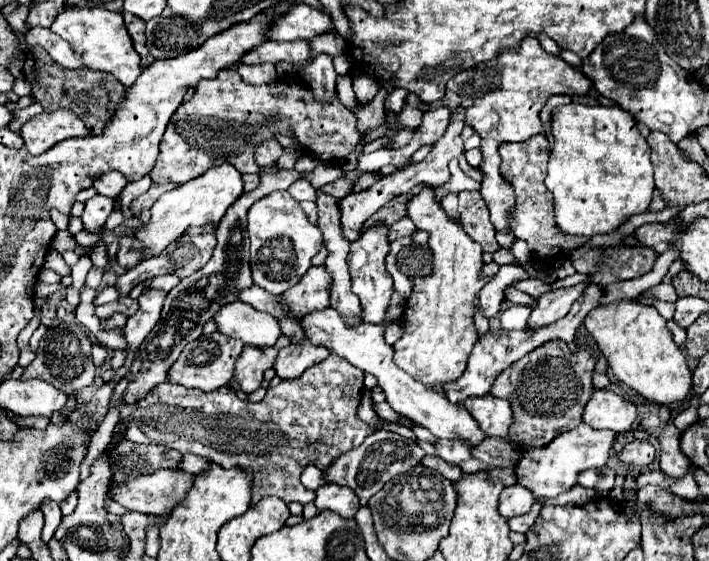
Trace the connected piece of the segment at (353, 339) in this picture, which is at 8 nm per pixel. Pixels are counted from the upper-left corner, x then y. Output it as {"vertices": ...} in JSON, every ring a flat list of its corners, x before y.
{"vertices":[[331,306,317,310,317,312,309,312,299,322,301,322,301,328,305,332,305,338,311,340,311,344,323,346,329,352,345,358,355,368,361,368,363,372,373,374,379,380,379,386,383,388,389,406,393,410,397,410,399,414,409,416,417,424,423,424,425,428,429,428,433,436,437,436,437,438,463,438,463,440,469,440,473,446,477,446,485,438,479,424,475,424,475,420,471,418,471,414,465,408,457,408,447,398,439,396,437,392,423,388,423,384,419,384,417,380,411,380,411,376,407,376,407,372,403,372,393,362,393,346,385,342,385,328,379,328,375,324,347,326,343,316,339,316,339,312]]}

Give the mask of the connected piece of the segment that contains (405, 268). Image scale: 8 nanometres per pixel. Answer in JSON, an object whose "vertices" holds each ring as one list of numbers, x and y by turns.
{"vertices":[[419,244,403,246,399,252,397,268,405,276,425,276,427,272,431,272,431,250,429,250,429,246,419,246]]}

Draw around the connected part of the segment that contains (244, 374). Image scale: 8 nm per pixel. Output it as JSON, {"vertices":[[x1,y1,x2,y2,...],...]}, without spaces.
{"vertices":[[281,336,277,340,277,344,269,346,269,348,251,348,251,346,243,348,241,356,235,362,235,380,239,382,241,392,251,394,261,386,263,372,267,368,271,368,271,364,275,362,279,348,287,346,287,344,289,342,285,340,285,336]]}

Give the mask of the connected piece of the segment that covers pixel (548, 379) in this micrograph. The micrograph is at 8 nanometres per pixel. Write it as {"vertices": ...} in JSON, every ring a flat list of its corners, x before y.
{"vertices":[[577,336,575,344,579,350,571,352,569,344,563,340,545,342,497,376,491,394,511,402,513,424,509,428,509,438,513,442,521,446,543,446,559,432,573,430,581,424,585,404,591,400,595,390,591,382,595,358]]}

